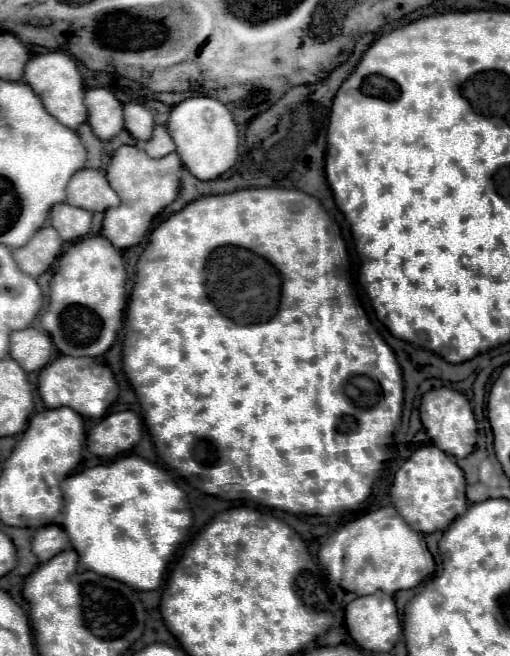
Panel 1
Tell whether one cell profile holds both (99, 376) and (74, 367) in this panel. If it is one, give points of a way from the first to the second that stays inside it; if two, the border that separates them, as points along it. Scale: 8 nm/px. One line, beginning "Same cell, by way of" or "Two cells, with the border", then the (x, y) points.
Same cell, by way of (85, 375)

